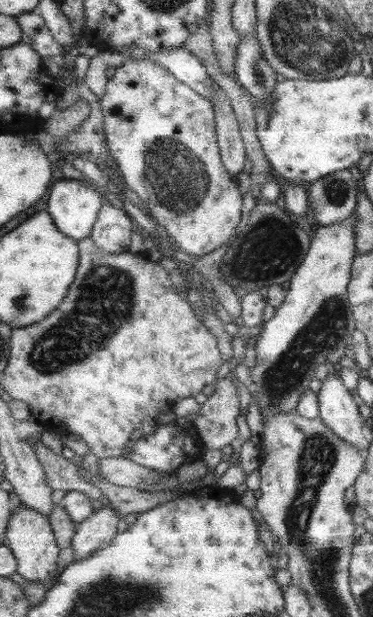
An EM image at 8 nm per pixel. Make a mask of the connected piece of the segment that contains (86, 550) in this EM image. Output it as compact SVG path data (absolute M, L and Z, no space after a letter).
M110 505L97 506L95 512L83 520L72 541L76 560L87 559L94 551L109 547L117 533L120 515Z

